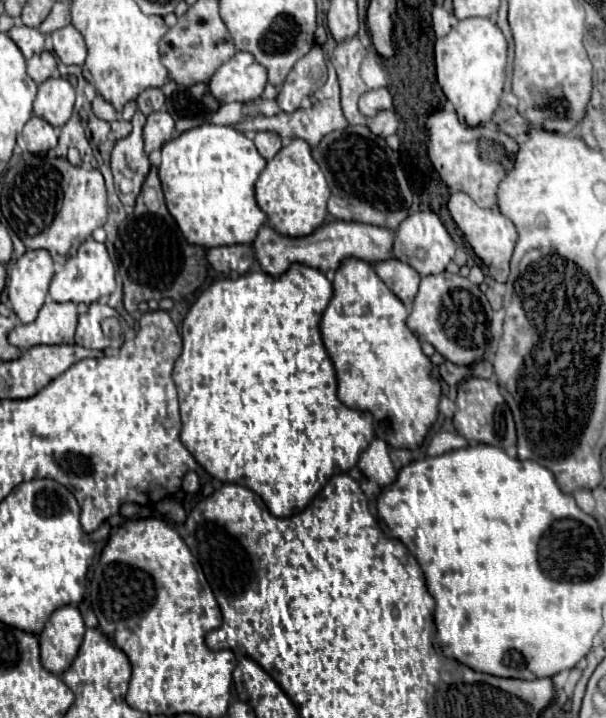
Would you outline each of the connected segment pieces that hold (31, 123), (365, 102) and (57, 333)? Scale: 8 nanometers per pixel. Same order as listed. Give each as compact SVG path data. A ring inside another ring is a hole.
M31 117L23 127L23 137L27 141L27 149L31 153L47 153L57 145L55 129L41 117Z
M385 87L383 89L375 89L375 91L367 91L365 95L361 95L361 99L359 99L359 111L365 117L375 117L383 109L393 109L391 93Z
M47 301L37 319L27 325L17 325L9 333L9 343L19 349L29 349L33 345L59 345L73 343L77 327L77 305Z

